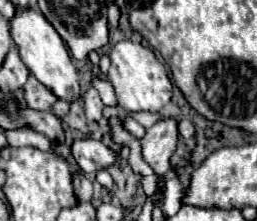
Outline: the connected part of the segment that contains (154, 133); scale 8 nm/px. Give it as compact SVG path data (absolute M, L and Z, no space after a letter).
M169 118L147 128L145 136L139 138L143 160L155 170L157 176L165 176L167 170L171 168L169 156L175 152L177 136L179 136L177 122Z

